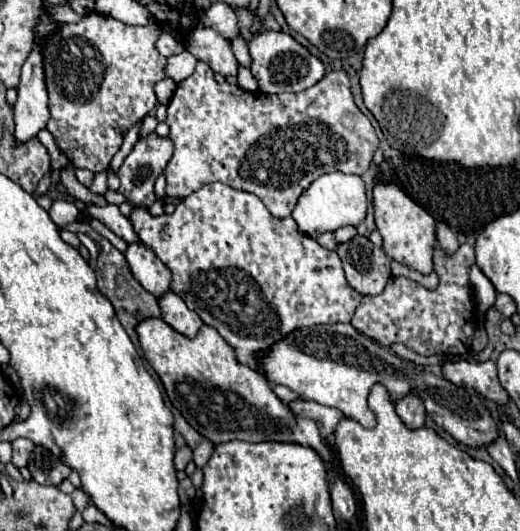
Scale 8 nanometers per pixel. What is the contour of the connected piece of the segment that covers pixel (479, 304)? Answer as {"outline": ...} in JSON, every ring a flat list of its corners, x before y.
{"outline":[[476,264,470,266,470,288,472,288,476,308,480,312,486,312,496,300,496,290,494,290,492,282,478,270]]}

